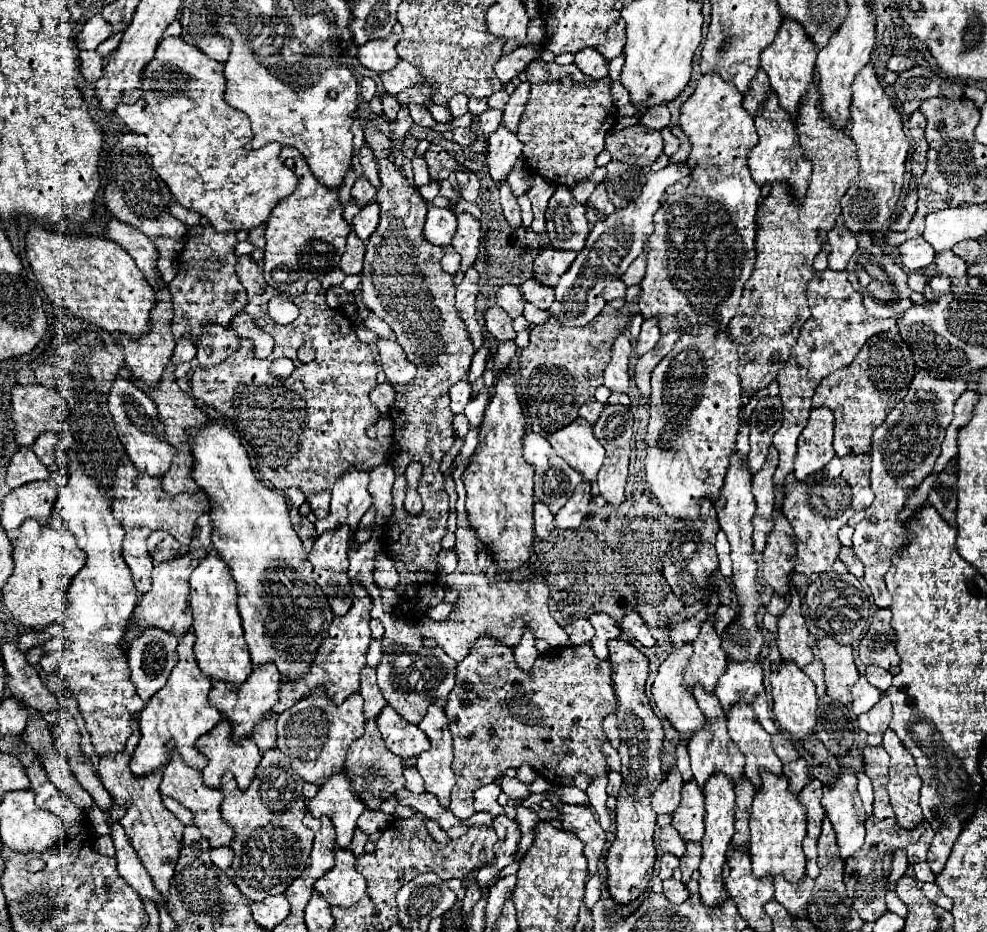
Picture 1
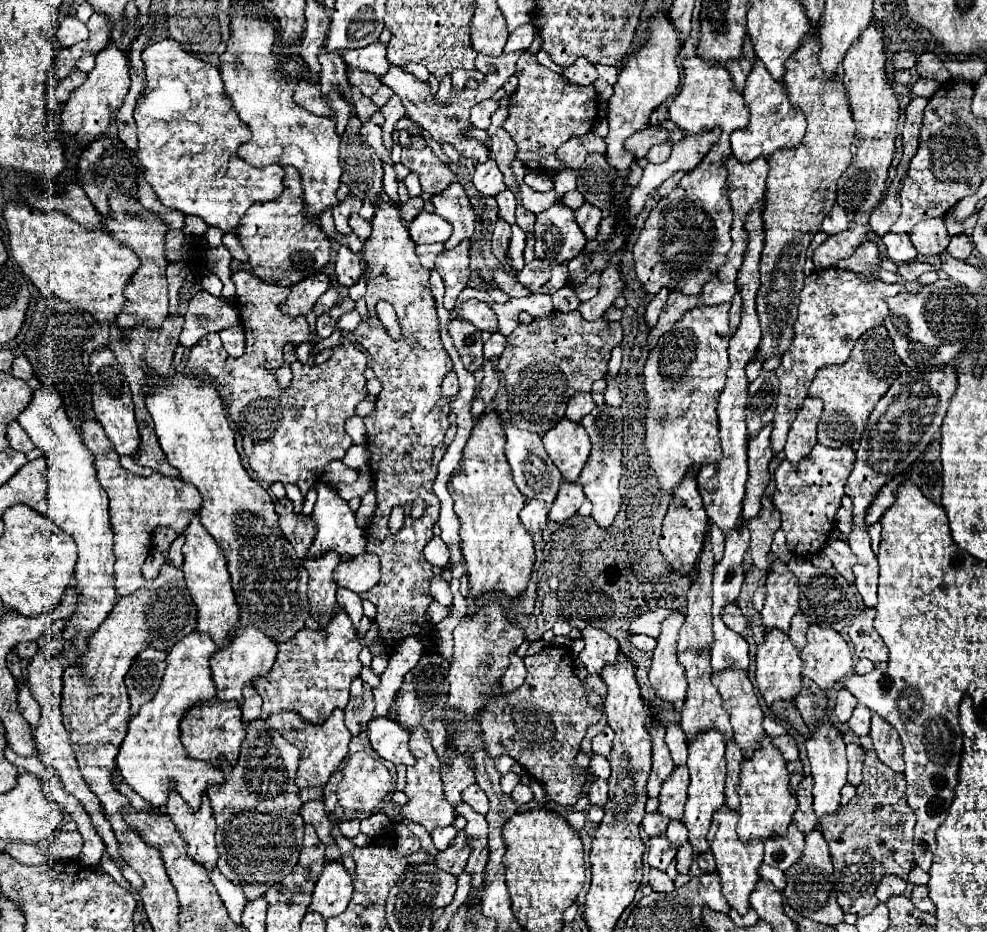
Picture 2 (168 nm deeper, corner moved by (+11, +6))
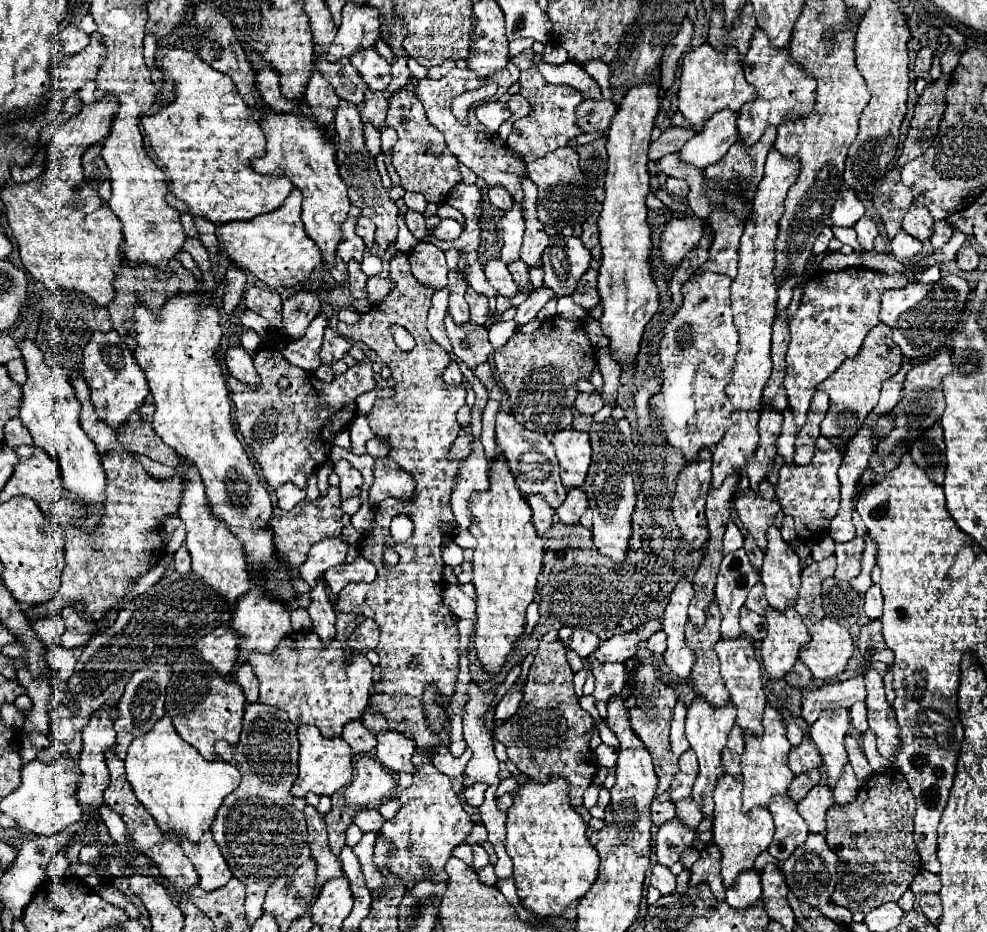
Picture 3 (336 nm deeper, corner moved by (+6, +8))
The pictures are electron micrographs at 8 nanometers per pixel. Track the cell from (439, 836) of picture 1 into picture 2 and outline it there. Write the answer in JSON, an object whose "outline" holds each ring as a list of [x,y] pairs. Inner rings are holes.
{"outline":[[[447,826],[444,828],[436,828],[431,835],[434,845],[438,851],[446,849],[449,842],[454,839],[457,834],[457,830],[452,826]]]}

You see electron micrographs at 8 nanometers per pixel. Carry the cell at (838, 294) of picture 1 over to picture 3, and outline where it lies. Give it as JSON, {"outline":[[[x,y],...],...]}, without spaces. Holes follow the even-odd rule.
{"outline":[[[847,268],[847,270],[837,270],[837,272],[825,272],[817,270],[813,272],[803,290],[803,298],[799,304],[799,310],[791,316],[791,344],[787,350],[787,376],[785,376],[785,390],[789,396],[789,410],[793,412],[795,424],[801,428],[811,404],[811,398],[815,394],[815,388],[819,382],[823,382],[827,376],[831,376],[841,362],[847,358],[855,358],[861,350],[861,344],[869,330],[879,324],[879,298],[883,290],[887,288],[903,288],[907,286],[909,278],[905,274],[883,274],[867,268]]]}

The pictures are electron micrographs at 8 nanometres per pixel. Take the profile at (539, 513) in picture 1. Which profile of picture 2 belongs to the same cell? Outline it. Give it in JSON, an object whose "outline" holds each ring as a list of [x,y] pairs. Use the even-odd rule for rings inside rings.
{"outline":[[[528,500],[526,506],[520,512],[520,520],[526,526],[528,534],[534,534],[538,530],[544,530],[548,522],[548,508],[540,500]]]}

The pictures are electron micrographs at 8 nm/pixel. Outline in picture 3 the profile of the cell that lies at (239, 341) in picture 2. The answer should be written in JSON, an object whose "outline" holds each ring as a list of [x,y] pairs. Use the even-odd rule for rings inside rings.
{"outline":[[[233,346],[233,348],[227,348],[227,370],[233,378],[237,378],[239,382],[251,386],[251,388],[259,388],[259,374],[257,370],[253,368],[253,360],[251,356],[241,348],[241,346]]]}

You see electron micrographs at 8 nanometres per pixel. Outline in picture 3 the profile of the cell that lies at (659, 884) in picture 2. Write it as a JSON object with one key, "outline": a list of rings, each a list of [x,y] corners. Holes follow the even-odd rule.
{"outline":[[[655,864],[651,870],[651,878],[649,878],[651,886],[655,886],[661,894],[671,894],[675,890],[675,876],[671,874],[671,870],[663,864]]]}

